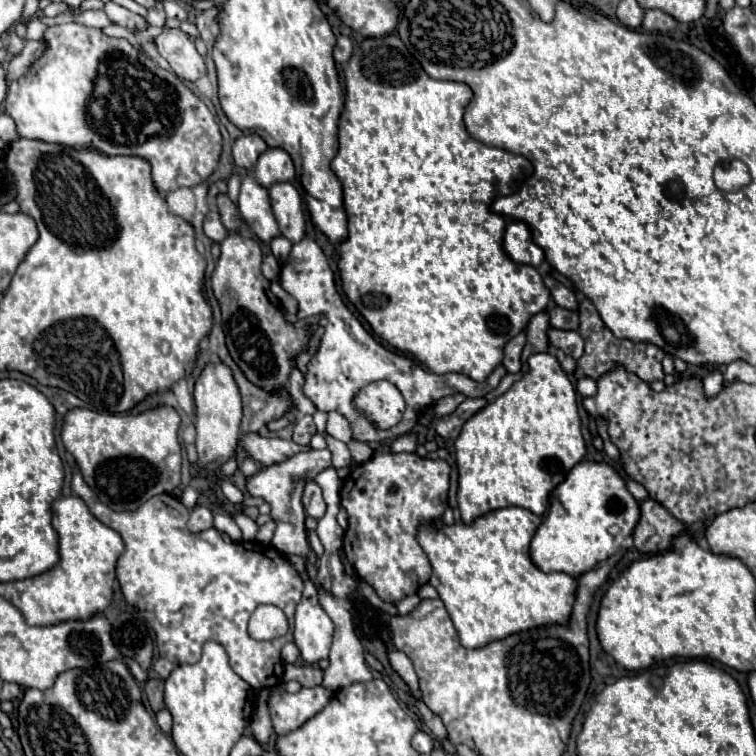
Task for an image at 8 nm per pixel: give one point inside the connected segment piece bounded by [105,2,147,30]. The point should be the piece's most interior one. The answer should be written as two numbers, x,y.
118,15

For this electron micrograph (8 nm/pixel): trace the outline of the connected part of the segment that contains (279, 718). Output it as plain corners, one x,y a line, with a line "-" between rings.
325,686
301,688
297,694
277,694
269,696
269,714
273,720
275,734
281,736
299,728
305,720
315,716
331,700
333,692

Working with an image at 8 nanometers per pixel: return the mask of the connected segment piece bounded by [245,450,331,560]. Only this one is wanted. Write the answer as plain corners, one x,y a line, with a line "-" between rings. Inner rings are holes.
309,450
299,452
283,462
275,462
271,466
263,466
259,472
247,478
247,492
251,496
263,498
271,506
273,520
277,524
273,534
273,546
283,554
295,554
301,558
309,558
309,542
307,542
307,528
305,528
305,510
301,504
303,486
307,480
313,480
319,472
327,470
331,466
331,452
329,450

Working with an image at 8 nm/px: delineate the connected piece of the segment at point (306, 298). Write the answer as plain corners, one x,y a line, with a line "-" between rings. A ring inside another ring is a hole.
303,238
301,242
293,244
293,250
281,268
279,282
281,282
283,290
287,290
297,300
299,318
311,318
311,316
321,316
321,314
327,316
327,330
321,336
317,352
311,354
311,360
307,364
303,394
315,404
317,410
339,412
341,416
345,416
351,424
355,440
373,442
373,444
391,442
397,436
411,432
417,422
419,412
431,408
437,400
441,400
445,396
453,396
453,394
463,394
467,398
485,396
487,392
497,388
499,380
507,374
507,370
503,366
497,366
485,382
475,382
463,374
437,376
437,374
431,374
429,370
421,368
415,360
395,354
395,352
387,350
385,346
381,346
343,304
339,292
335,288
333,272
329,268
329,262
327,262
323,250
317,246
317,242
313,242
309,238
-
375,380
389,380
391,384
395,384
407,402
407,412
403,414
403,420
389,430
373,428
365,418
359,418
359,412
351,404
353,394
361,386
375,382

